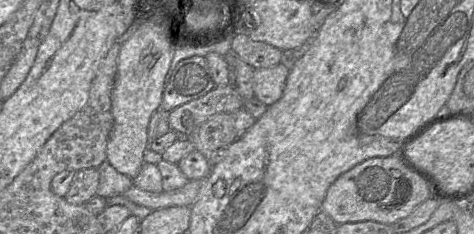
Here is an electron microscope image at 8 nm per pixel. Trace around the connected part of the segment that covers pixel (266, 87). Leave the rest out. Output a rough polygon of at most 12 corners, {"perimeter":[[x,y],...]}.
{"perimeter":[[288,67],[255,68],[254,97],[267,106],[284,91]]}

